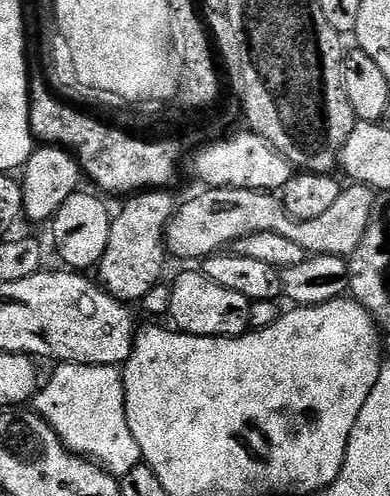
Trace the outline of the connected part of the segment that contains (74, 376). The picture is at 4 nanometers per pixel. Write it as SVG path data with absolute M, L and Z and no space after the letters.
M60 363L51 380L34 396L34 414L41 416L57 433L72 455L92 460L104 471L122 477L140 466L143 454L133 441L125 413L125 385L119 367L98 367L80 363Z

